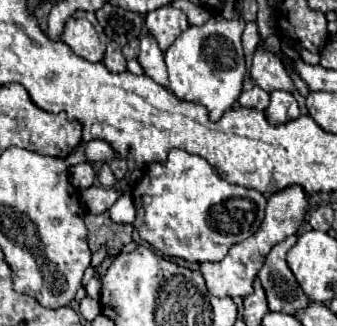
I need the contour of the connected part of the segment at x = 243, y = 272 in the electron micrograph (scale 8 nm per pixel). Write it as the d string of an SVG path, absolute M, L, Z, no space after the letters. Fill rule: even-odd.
M288 186L280 192L274 192L268 198L266 204L266 214L262 220L262 226L258 228L258 232L254 232L250 238L246 238L244 242L232 246L228 250L228 254L220 260L220 262L202 262L200 264L200 272L206 280L206 288L212 296L230 296L230 298L244 298L252 292L252 282L258 274L258 270L262 268L268 252L272 250L274 244L282 242L286 236L296 234L298 226L304 220L308 208L308 194L302 186Z

